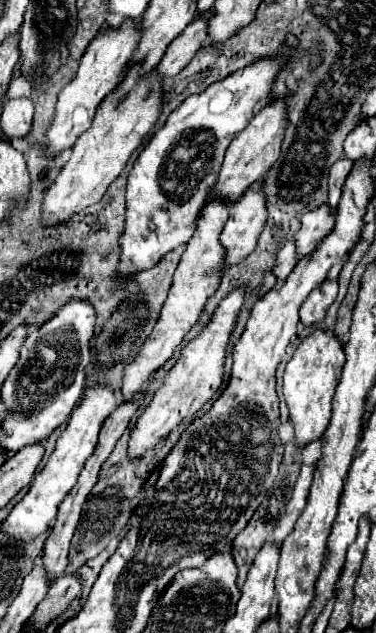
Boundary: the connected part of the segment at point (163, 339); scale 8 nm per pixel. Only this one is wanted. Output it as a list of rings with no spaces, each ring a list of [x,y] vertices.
[[[210,201],[200,211],[200,217],[198,217],[198,223],[196,223],[198,227],[196,227],[194,235],[190,237],[190,241],[186,245],[186,251],[184,251],[182,259],[178,263],[178,269],[174,273],[174,283],[172,283],[168,299],[166,299],[166,303],[160,311],[160,319],[154,325],[148,339],[138,349],[138,355],[124,367],[122,401],[134,399],[134,395],[148,383],[150,375],[172,357],[172,353],[180,347],[184,335],[198,321],[206,299],[210,295],[214,295],[214,291],[218,289],[218,283],[220,283],[220,277],[222,277],[222,271],[224,271],[224,251],[222,251],[218,235],[224,227],[226,219],[228,219],[228,207],[220,201]]]

